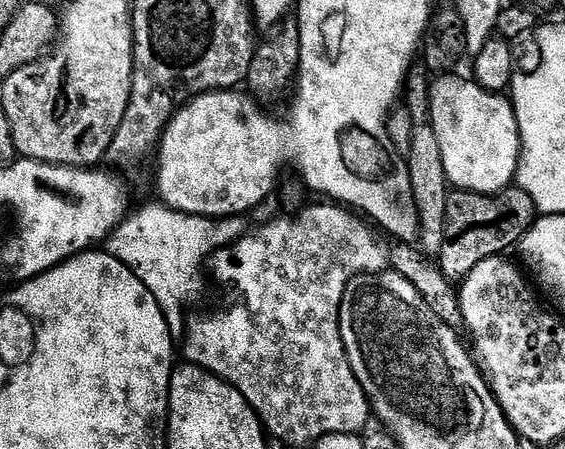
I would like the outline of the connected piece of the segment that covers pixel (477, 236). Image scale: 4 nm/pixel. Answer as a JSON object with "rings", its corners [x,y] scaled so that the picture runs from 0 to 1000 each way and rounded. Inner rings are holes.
{"rings":[[[919,416],[890,421],[883,430],[796,428],[784,550],[777,566],[781,606],[796,621],[828,617],[830,601],[839,599],[850,581],[892,566],[892,555],[901,555],[906,546],[910,552],[942,510],[952,483],[940,434],[933,434],[933,425]]]}

